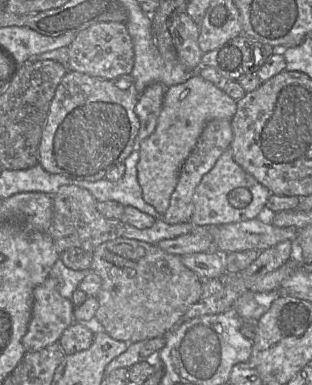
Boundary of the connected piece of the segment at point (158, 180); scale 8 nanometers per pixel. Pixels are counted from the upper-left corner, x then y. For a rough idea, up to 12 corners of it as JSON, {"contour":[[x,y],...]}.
{"contour":[[197,72],[165,87],[138,143],[142,197],[164,214],[205,125],[237,101]]}

